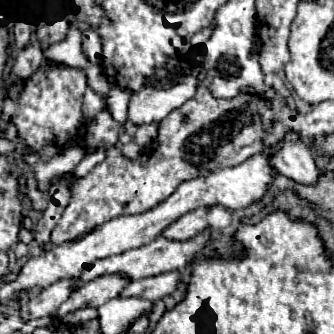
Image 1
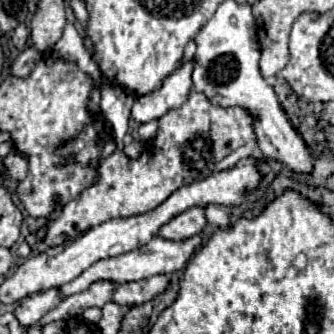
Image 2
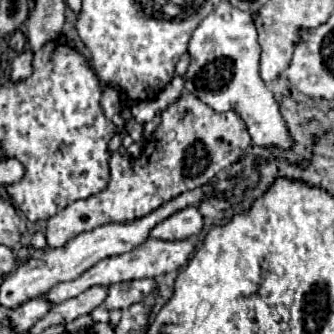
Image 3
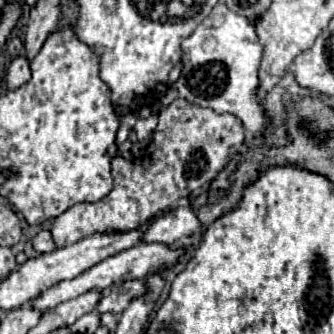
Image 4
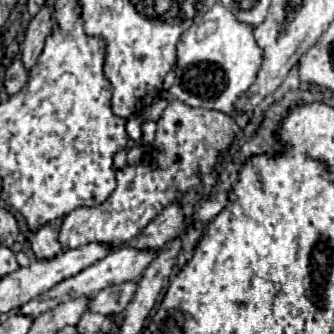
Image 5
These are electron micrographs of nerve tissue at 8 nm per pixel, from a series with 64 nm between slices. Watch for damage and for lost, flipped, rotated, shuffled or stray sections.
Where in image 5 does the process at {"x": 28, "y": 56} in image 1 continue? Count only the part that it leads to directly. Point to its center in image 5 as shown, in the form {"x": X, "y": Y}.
{"x": 16, "y": 78}

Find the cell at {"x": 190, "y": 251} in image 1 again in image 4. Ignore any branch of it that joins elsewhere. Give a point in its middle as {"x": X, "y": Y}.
{"x": 136, "y": 263}

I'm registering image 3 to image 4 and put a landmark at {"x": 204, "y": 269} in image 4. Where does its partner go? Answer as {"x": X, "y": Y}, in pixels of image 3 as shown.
{"x": 204, "y": 269}

